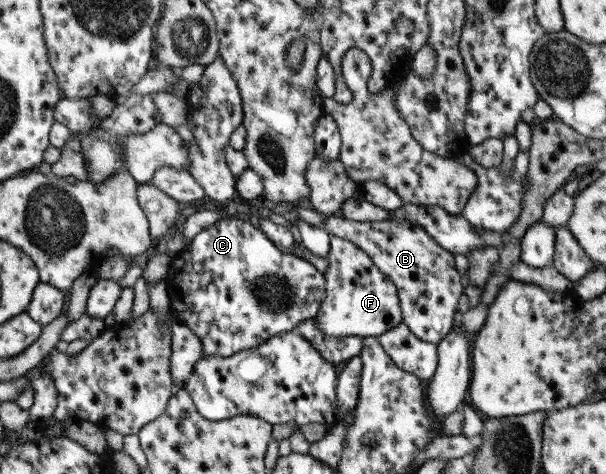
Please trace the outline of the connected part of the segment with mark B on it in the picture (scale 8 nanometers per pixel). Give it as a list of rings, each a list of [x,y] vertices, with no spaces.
[[[324,214],[323,228],[321,229],[331,237],[347,240],[357,246],[371,260],[377,270],[391,280],[393,286],[395,286],[395,292],[397,292],[397,302],[399,302],[399,309],[401,309],[402,323],[415,338],[436,345],[452,330],[453,313],[459,297],[463,293],[461,278],[455,270],[454,256],[435,244],[431,236],[425,234],[421,227],[411,226],[409,222],[393,222],[391,219],[355,222],[343,219],[341,216]]]

